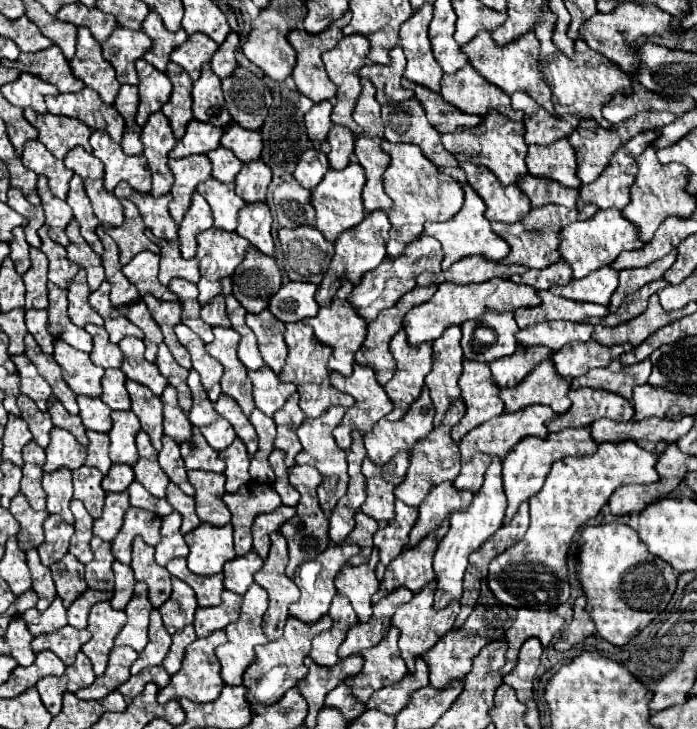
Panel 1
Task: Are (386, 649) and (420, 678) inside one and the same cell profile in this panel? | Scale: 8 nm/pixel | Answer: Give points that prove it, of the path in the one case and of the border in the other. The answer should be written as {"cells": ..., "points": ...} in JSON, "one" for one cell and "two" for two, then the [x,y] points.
{"cells":"two","points":[[365,705],[369,703],[371,696],[377,690],[386,687],[391,687],[393,684],[397,684],[397,682],[400,682],[408,673]]}

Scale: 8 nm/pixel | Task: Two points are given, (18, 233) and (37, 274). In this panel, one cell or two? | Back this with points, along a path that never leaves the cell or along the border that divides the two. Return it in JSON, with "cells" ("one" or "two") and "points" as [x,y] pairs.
{"cells":"two","points":[[22,275],[25,274],[25,272],[27,272],[29,268],[31,268],[31,259],[28,253],[30,247]]}

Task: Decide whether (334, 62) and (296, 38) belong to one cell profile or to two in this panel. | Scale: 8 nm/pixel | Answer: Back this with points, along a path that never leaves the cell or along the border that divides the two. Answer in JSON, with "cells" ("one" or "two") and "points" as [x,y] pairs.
{"cells":"two","points":[[333,101],[336,96],[336,86],[327,74],[322,55],[332,50],[334,45],[337,45],[343,36]]}

